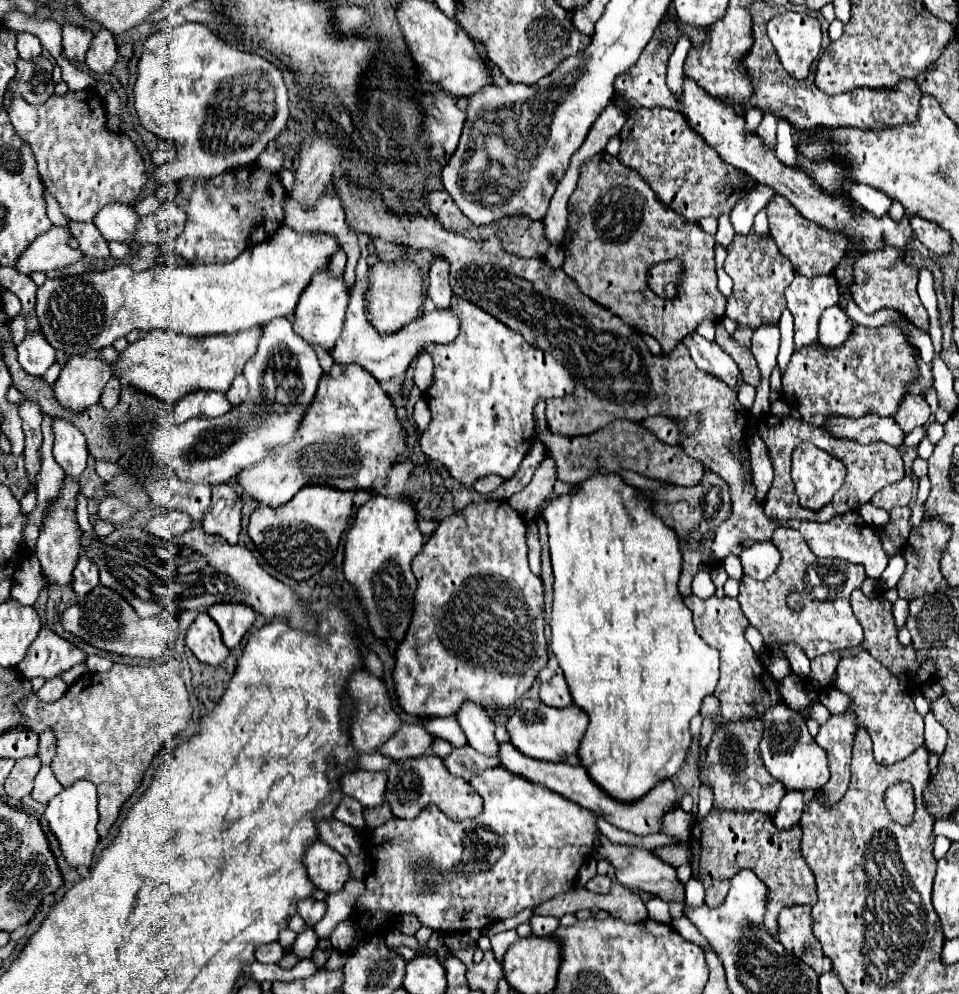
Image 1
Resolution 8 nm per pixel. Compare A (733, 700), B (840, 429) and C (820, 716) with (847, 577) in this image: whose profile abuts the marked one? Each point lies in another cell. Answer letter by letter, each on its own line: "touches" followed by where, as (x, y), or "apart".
A: touches (743, 611)
B: apart
C: apart

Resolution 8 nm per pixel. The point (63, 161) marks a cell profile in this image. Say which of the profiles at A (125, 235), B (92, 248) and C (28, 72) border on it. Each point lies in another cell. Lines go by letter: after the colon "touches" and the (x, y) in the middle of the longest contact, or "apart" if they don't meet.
A: touches (110, 203)
B: touches (81, 221)
C: touches (27, 102)

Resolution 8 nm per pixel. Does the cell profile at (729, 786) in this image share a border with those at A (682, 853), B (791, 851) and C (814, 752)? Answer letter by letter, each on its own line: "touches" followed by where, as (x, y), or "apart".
A: apart
B: touches (743, 811)
C: touches (762, 759)

